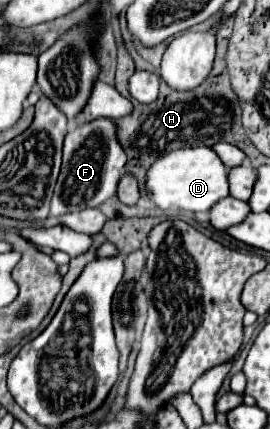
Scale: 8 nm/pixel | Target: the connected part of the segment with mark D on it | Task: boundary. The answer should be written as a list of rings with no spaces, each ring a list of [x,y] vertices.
[[[207,146],[180,148],[159,158],[147,172],[147,192],[151,200],[161,208],[167,210],[177,206],[187,212],[209,212],[215,202],[229,196],[227,186],[229,170],[223,166],[221,158]]]

